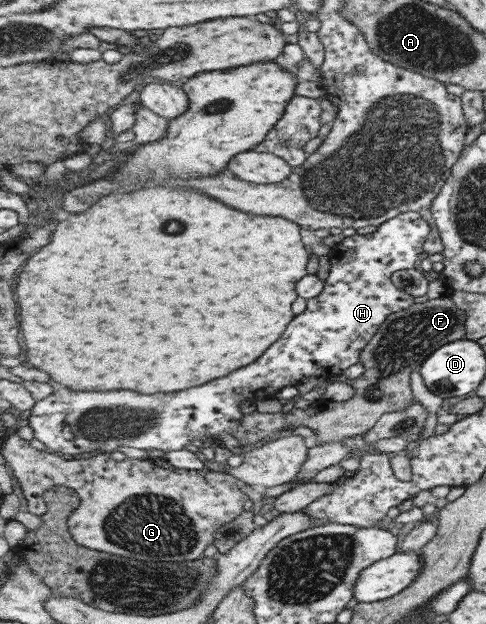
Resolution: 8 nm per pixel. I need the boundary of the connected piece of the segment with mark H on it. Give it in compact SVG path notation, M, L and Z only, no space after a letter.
M418 211L399 214L381 224L376 232L370 235L352 235L341 243L332 246L329 252L331 273L325 280L324 290L313 299L307 301L304 312L296 315L286 334L258 358L256 364L246 366L244 370L236 370L228 378L218 378L198 388L174 392L174 394L138 394L132 390L114 390L114 392L80 392L70 388L57 387L54 394L44 400L37 401L31 409L29 426L34 429L36 439L58 454L80 454L82 452L110 453L118 451L120 446L132 447L143 451L159 450L164 453L184 450L188 444L198 445L210 437L217 447L218 435L225 432L234 436L246 416L240 406L248 400L250 403L260 402L264 398L274 397L278 390L286 386L296 386L307 376L330 378L342 374L346 368L361 362L361 354L365 346L373 340L375 334L385 324L387 318L394 313L407 314L410 306L419 300L412 294L397 287L393 283L393 274L399 270L419 268L418 256L424 252L424 242L430 234L430 224Z

